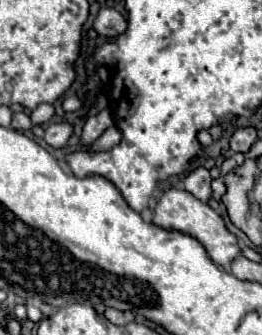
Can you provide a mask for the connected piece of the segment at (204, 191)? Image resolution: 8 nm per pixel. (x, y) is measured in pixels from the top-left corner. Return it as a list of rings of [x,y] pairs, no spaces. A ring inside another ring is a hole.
[[[197,167],[195,171],[191,171],[185,179],[183,179],[183,185],[189,193],[193,193],[197,199],[201,201],[209,201],[211,197],[211,175],[205,167]]]

